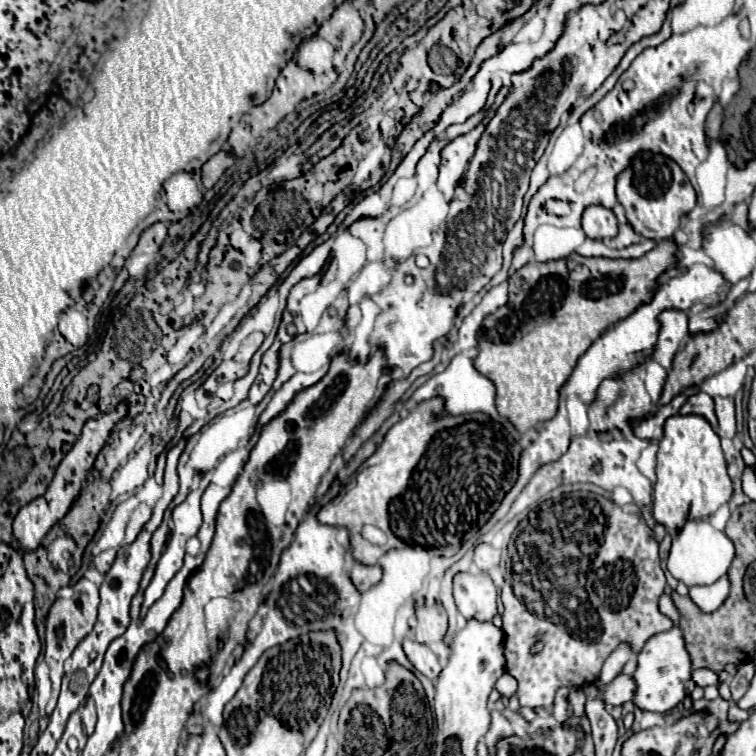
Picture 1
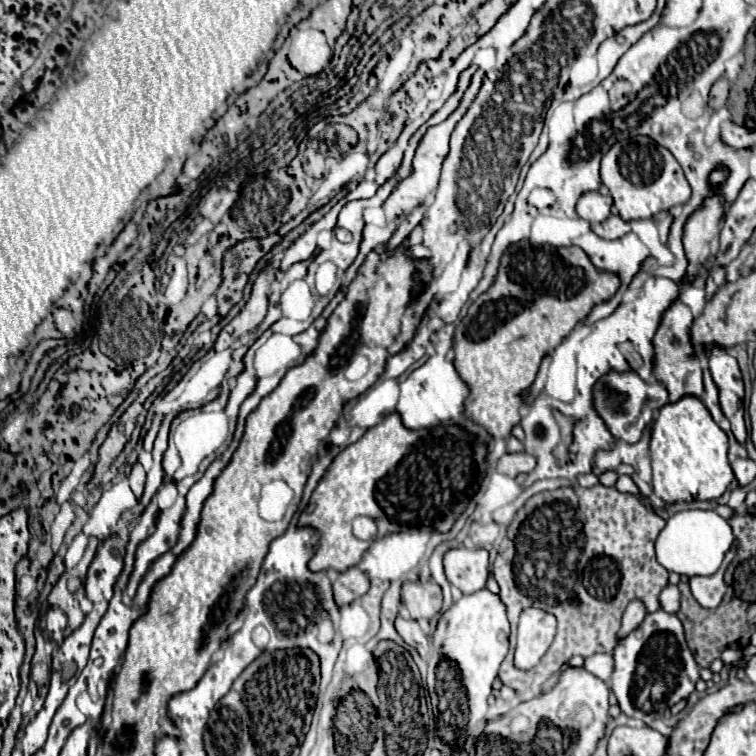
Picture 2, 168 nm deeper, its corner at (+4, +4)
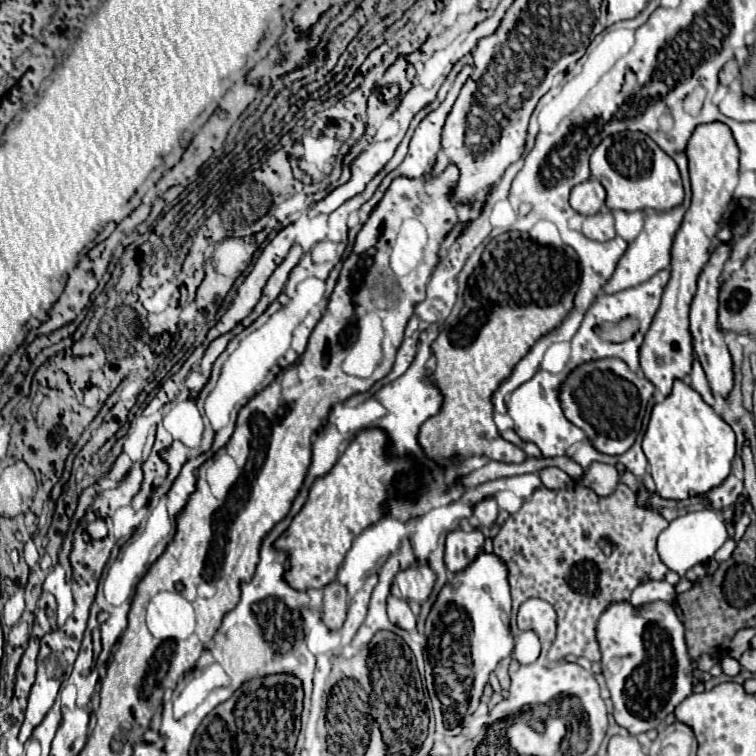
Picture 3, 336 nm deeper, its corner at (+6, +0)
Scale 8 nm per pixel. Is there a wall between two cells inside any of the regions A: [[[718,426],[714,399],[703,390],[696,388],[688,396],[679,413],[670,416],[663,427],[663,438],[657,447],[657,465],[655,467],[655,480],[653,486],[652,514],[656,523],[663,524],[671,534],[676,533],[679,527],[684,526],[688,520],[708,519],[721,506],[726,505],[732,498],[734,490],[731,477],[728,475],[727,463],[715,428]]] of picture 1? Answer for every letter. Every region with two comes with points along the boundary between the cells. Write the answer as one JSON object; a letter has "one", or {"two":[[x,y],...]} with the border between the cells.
{"A":{"two":[[678,413],[697,413],[713,429]]}}

